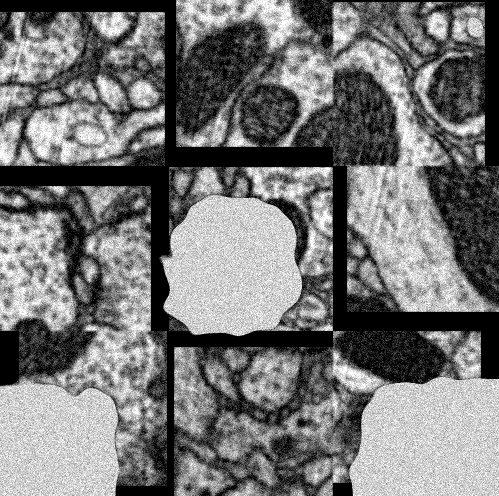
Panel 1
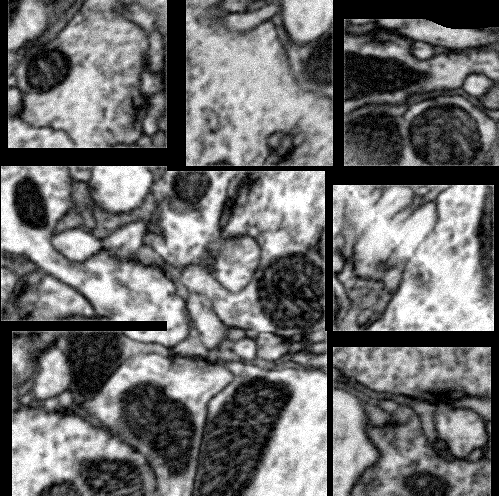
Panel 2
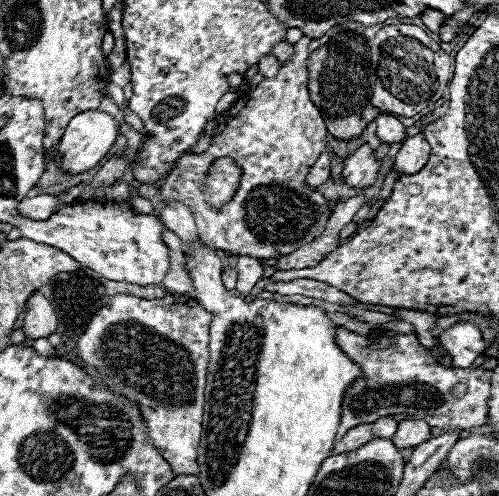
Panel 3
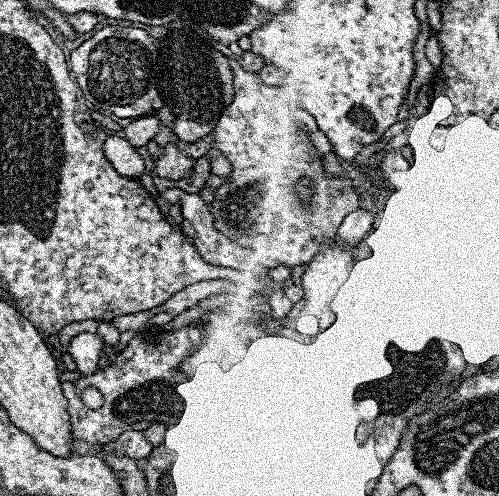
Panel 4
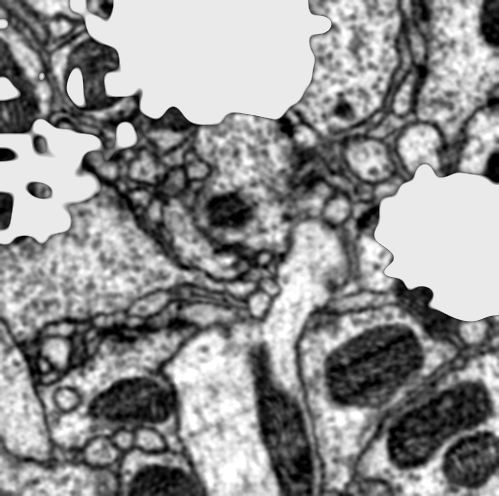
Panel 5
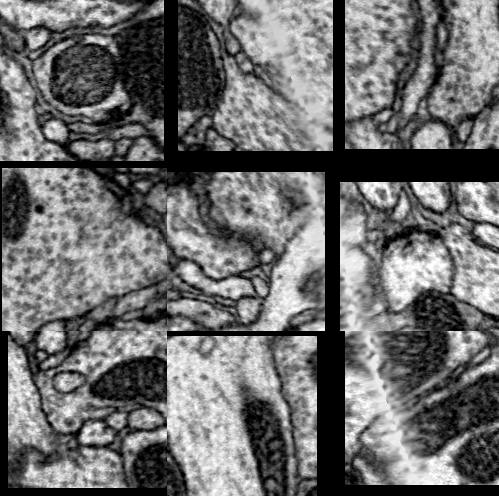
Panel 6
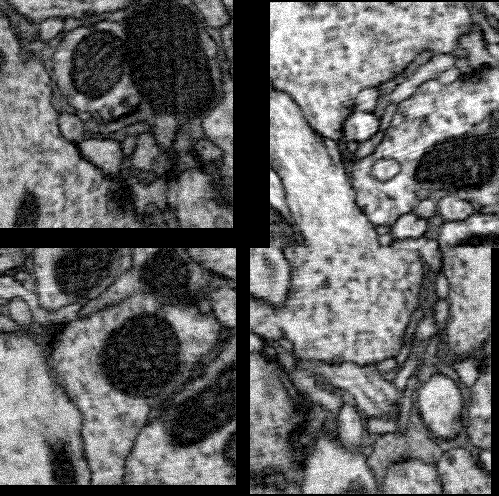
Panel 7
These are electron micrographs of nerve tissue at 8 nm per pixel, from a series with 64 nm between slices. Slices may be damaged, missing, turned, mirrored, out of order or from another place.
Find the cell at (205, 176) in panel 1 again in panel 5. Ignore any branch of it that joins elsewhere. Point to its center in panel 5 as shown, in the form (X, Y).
(145, 169)

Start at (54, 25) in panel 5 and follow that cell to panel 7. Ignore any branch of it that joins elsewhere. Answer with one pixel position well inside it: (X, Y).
(49, 29)

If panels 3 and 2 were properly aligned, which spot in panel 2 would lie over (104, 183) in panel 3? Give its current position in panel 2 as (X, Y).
(137, 236)

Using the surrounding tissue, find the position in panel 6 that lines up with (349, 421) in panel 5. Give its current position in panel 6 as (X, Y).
(358, 394)

